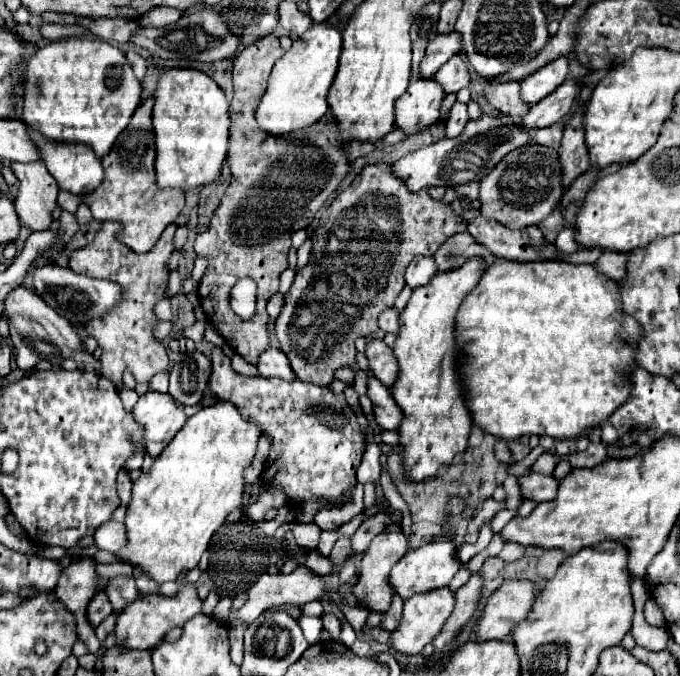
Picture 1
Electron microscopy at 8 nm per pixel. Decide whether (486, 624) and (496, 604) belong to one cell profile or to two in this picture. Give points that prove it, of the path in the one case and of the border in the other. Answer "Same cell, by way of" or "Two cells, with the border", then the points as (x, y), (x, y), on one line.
Same cell, by way of (490, 614)

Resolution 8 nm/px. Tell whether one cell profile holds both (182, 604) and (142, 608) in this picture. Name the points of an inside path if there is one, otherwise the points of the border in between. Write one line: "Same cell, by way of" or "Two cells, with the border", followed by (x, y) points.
Same cell, by way of (162, 608)

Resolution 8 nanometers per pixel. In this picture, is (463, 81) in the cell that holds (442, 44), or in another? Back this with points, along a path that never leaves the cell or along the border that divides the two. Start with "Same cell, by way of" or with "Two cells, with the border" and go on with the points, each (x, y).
Two cells, with the border (434, 78), (437, 71), (453, 55), (459, 54)

